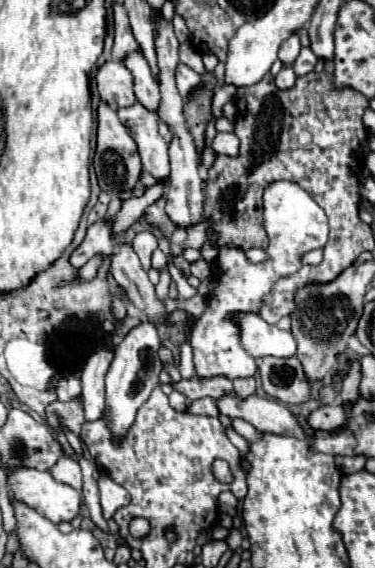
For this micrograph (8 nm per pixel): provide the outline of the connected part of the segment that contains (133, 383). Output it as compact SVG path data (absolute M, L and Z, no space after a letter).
M143 320L135 328L129 330L129 334L117 344L113 352L113 362L109 366L109 372L105 376L105 412L103 418L109 424L109 430L113 434L113 442L121 442L125 438L129 426L133 426L137 410L141 404L149 398L149 394L161 386L159 374L163 370L163 362L157 358L157 350L161 348L161 338L157 332L157 326L149 320Z

